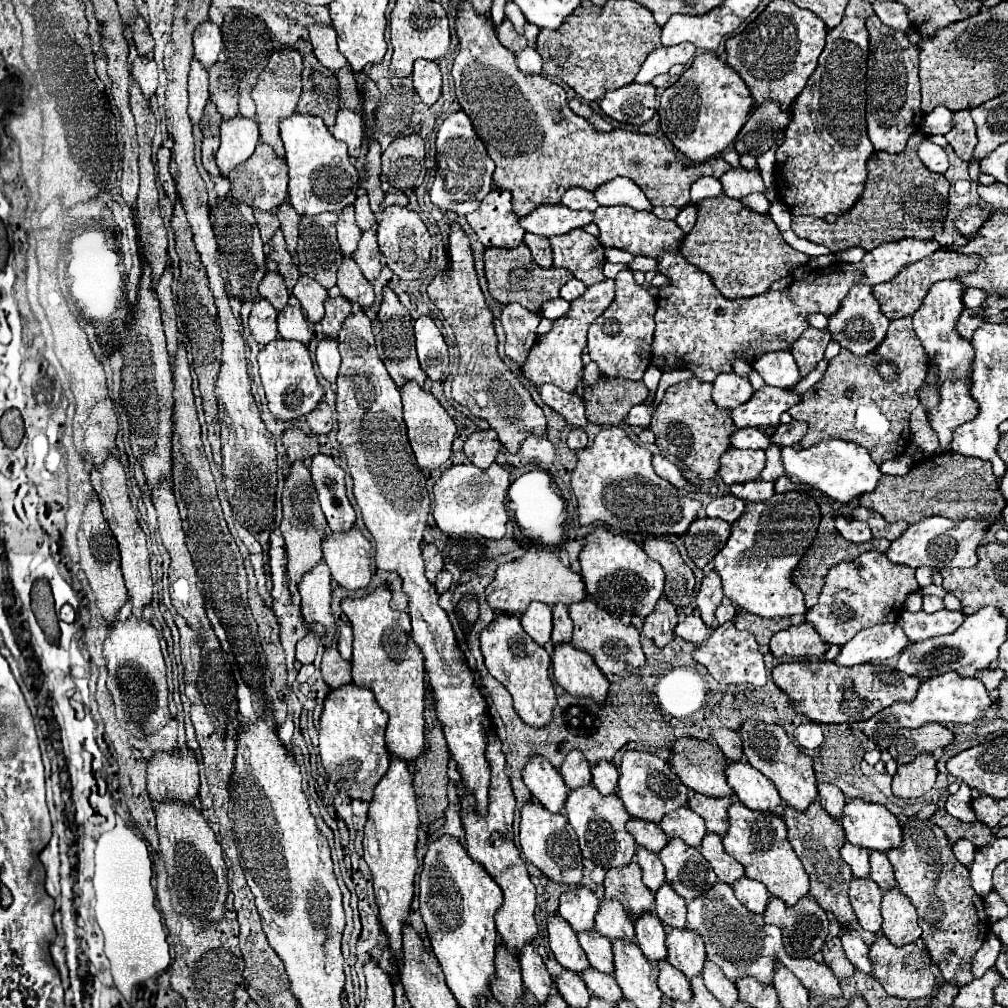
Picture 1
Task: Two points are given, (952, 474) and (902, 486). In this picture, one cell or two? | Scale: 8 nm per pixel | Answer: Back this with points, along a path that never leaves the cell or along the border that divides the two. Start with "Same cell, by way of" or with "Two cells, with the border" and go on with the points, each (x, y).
Same cell, by way of (927, 485)

